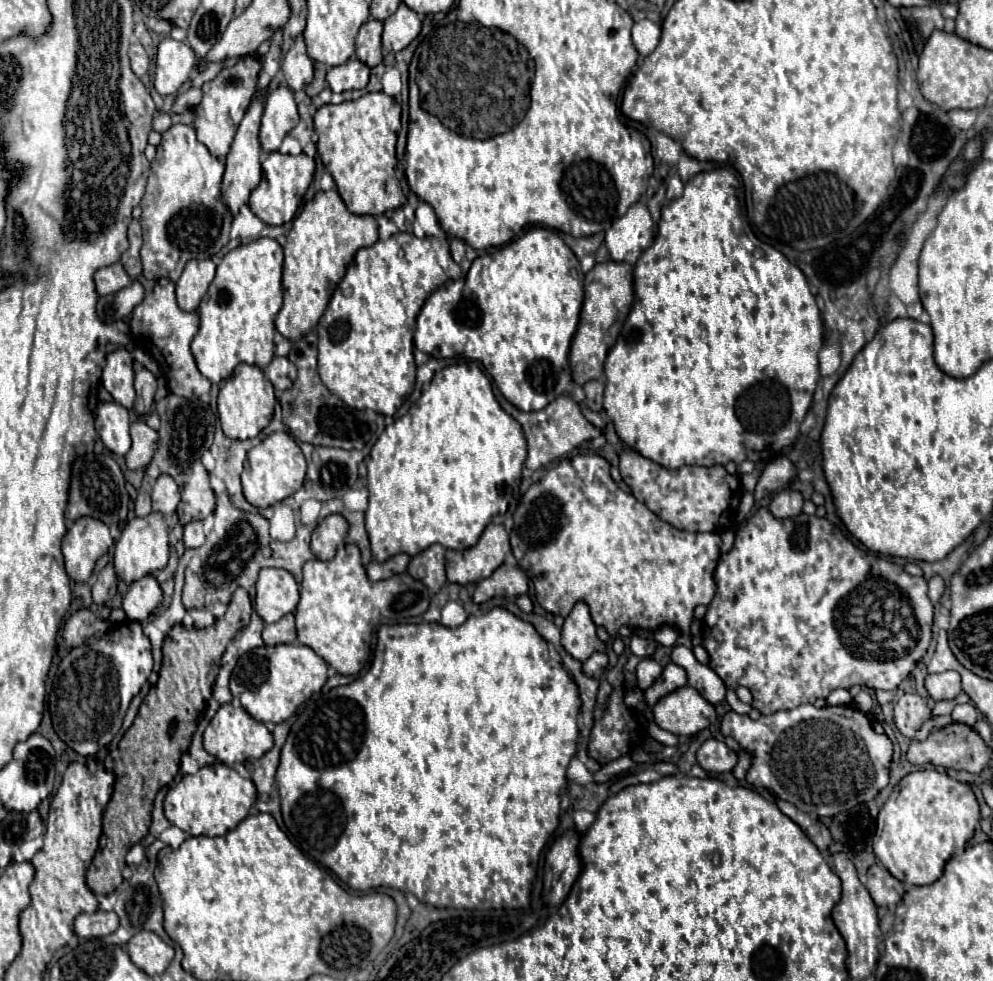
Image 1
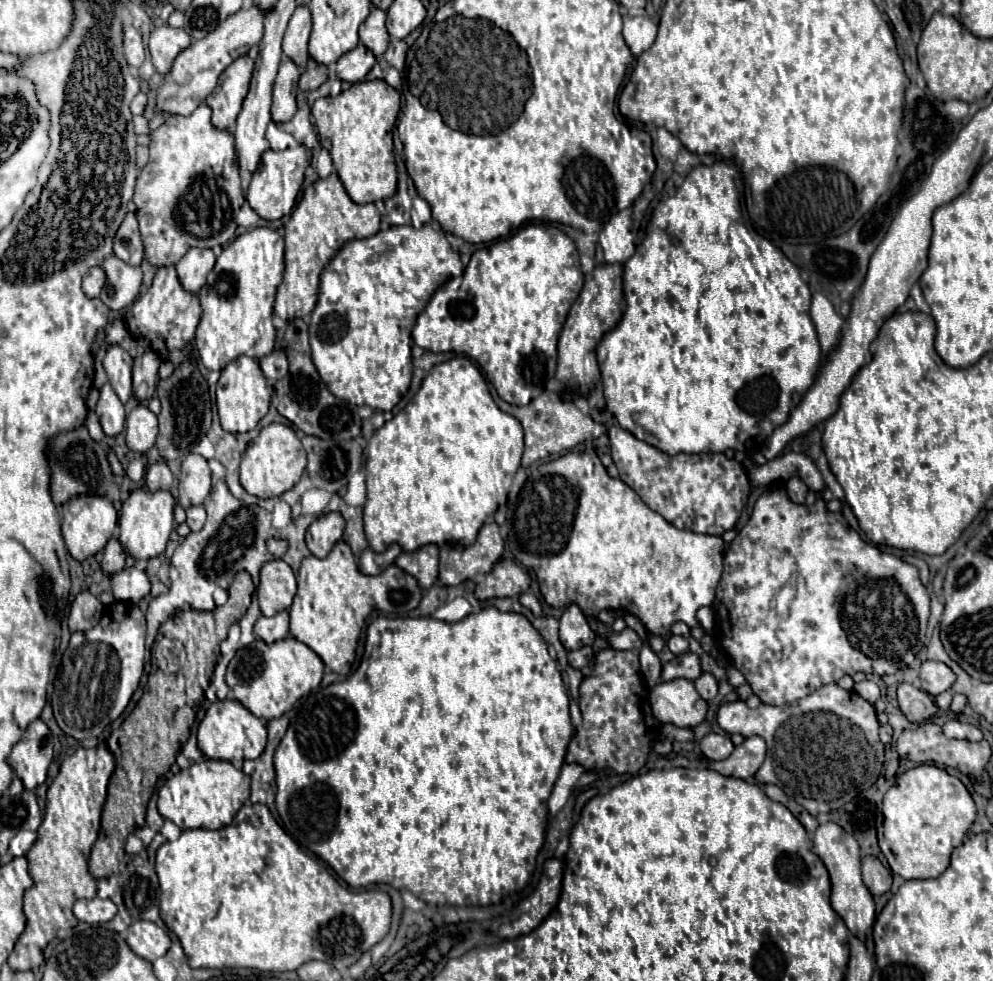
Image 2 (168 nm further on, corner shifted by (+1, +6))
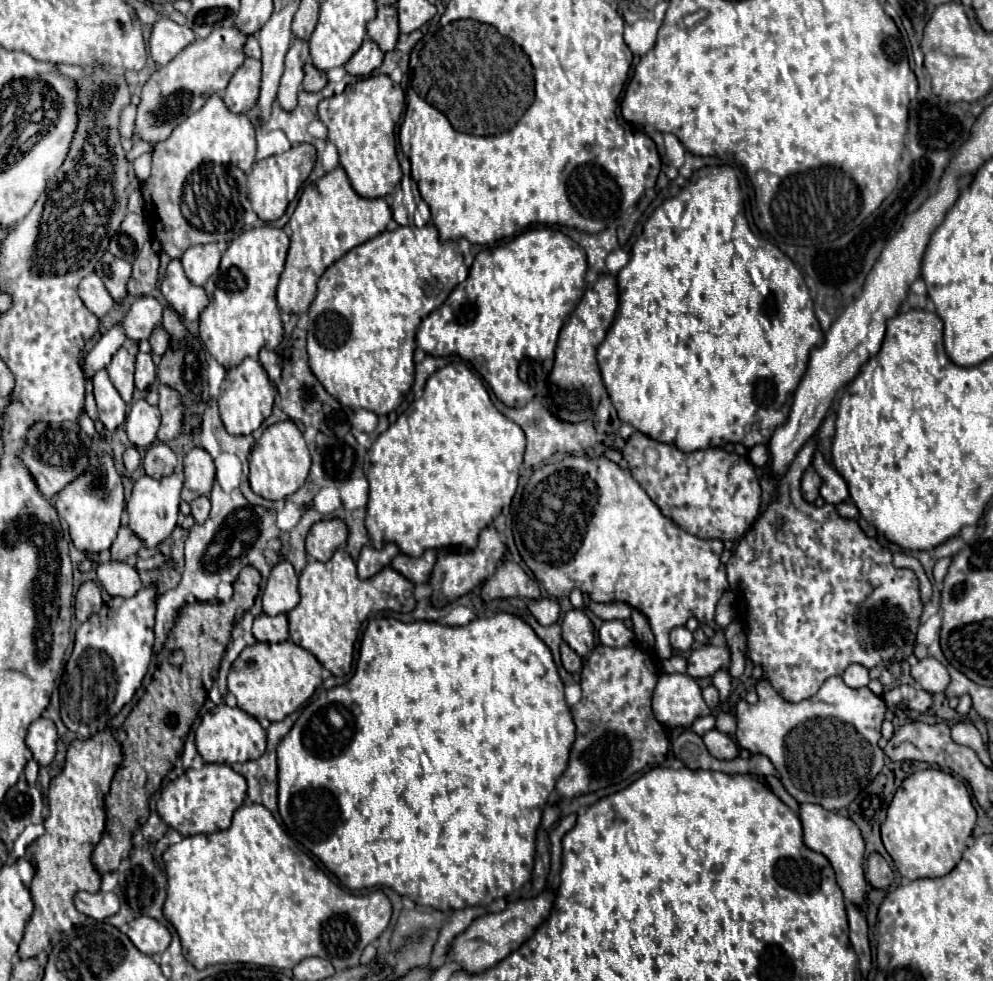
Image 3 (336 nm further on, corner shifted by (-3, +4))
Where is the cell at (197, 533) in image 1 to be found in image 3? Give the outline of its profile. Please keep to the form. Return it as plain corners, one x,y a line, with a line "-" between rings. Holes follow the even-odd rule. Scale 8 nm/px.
199,496
197,500
191,502
191,514
197,524
203,524
207,520
209,512
211,512
211,502
207,496

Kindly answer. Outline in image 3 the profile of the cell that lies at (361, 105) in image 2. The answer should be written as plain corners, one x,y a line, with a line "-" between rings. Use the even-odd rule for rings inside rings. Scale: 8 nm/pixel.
369,76
349,84
343,94
321,100
319,118
327,126
327,140
337,146
339,162
353,190
363,198
385,198
401,182
395,154
395,127
405,107
405,92
389,76

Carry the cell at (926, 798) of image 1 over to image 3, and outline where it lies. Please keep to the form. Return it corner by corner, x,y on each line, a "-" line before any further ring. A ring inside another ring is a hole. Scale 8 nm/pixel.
929,768
929,770
919,770
903,780
903,784
893,796
893,802
889,804
887,820
881,826
881,836
883,836
885,850
893,858
893,864
901,876
909,880
939,878
949,874
955,868
955,864
961,860
961,854
965,850
965,840
972,835
975,822
977,822
977,812
973,808
971,796
963,780
945,774
941,770

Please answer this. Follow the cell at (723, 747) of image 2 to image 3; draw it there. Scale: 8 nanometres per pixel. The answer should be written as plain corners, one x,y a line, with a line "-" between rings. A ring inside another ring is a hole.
709,730
703,736
703,742
705,742
707,750
711,752
711,756
715,756
719,760
733,760
739,754
737,742
731,736
727,736
727,734
719,732
719,730

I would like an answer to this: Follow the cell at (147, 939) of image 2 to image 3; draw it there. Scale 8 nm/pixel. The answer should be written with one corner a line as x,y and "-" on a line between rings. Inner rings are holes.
139,916
131,920
127,936
137,946
137,950
141,950
147,956
163,954
171,942
171,932
155,918
149,918
149,916

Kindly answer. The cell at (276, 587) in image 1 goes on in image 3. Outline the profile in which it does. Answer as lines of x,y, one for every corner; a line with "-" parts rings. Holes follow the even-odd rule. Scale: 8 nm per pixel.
283,560
277,566
273,566
271,576
267,580
265,592
263,592
263,612
269,616
285,614
293,610
299,602
299,590
297,590
297,574
293,566

